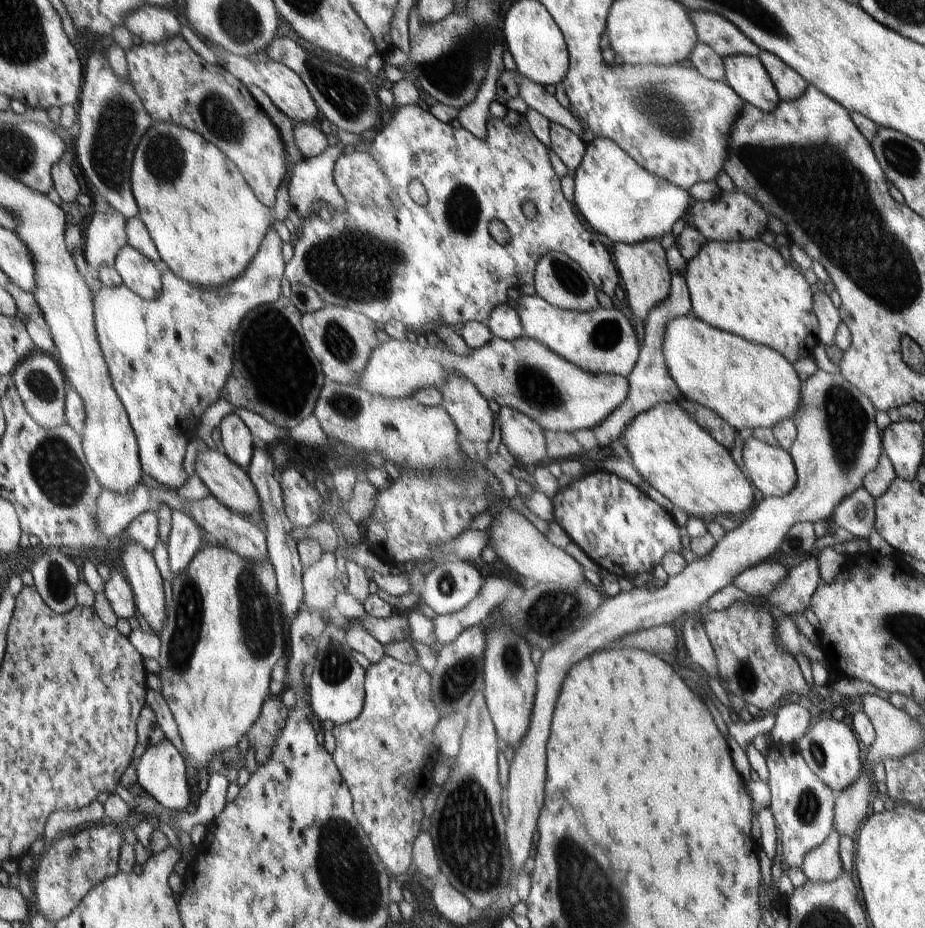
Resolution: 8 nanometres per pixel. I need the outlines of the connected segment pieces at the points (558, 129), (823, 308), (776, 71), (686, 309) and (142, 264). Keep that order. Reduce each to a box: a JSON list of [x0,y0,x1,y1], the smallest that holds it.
[[550,122,587,172],[813,292,842,346],[758,51,807,102],[591,271,692,447],[113,245,163,300]]

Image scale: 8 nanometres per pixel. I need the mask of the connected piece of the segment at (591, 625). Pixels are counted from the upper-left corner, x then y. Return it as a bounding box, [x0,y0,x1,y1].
[504,369,884,892]

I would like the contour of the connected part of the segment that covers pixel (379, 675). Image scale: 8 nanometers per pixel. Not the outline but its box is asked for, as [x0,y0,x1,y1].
[332,655,442,877]

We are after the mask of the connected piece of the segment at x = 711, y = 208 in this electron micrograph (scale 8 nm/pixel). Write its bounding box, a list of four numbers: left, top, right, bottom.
[685,191,770,241]

